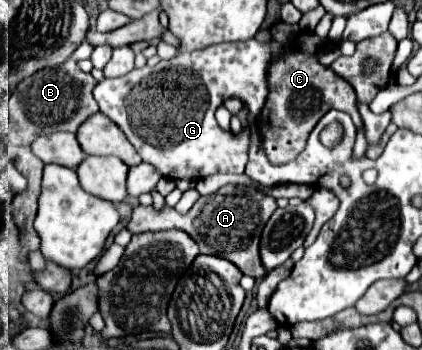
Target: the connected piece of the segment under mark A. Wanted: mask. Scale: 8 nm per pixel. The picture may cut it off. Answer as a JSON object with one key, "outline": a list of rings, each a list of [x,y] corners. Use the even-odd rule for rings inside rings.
{"outline":[[[227,184],[221,186],[215,194],[201,196],[187,214],[179,214],[169,206],[165,206],[163,212],[155,212],[153,206],[137,206],[127,224],[127,230],[131,234],[139,234],[147,230],[171,230],[171,228],[183,230],[197,242],[201,254],[213,254],[225,258],[233,262],[243,274],[261,280],[267,272],[259,258],[259,238],[263,226],[267,224],[267,220],[275,210],[277,210],[275,198],[255,188]]]}

